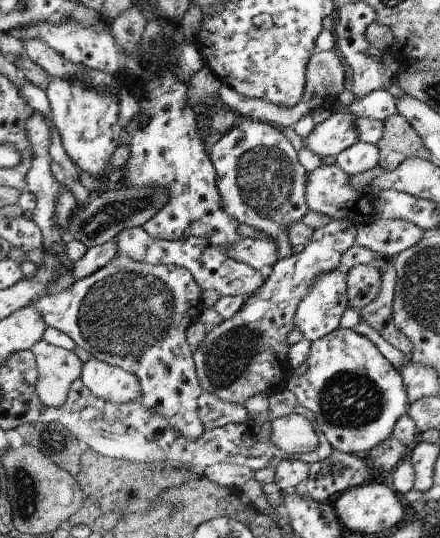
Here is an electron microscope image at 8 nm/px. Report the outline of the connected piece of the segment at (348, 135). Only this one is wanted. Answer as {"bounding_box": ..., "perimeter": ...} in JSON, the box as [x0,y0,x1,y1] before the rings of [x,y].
{"bounding_box":[304,111,360,158],"perimeter":[[[347,111],[333,112],[329,119],[315,126],[309,137],[304,139],[305,145],[319,158],[338,156],[360,142],[357,119]]]}

